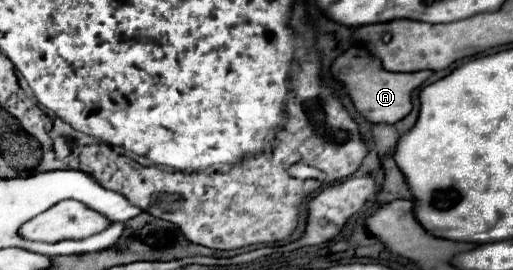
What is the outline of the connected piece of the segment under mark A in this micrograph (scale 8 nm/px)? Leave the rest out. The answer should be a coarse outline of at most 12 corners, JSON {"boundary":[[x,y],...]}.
{"boundary":[[360,45],[330,71],[366,121],[392,123],[430,77],[384,71]]}

